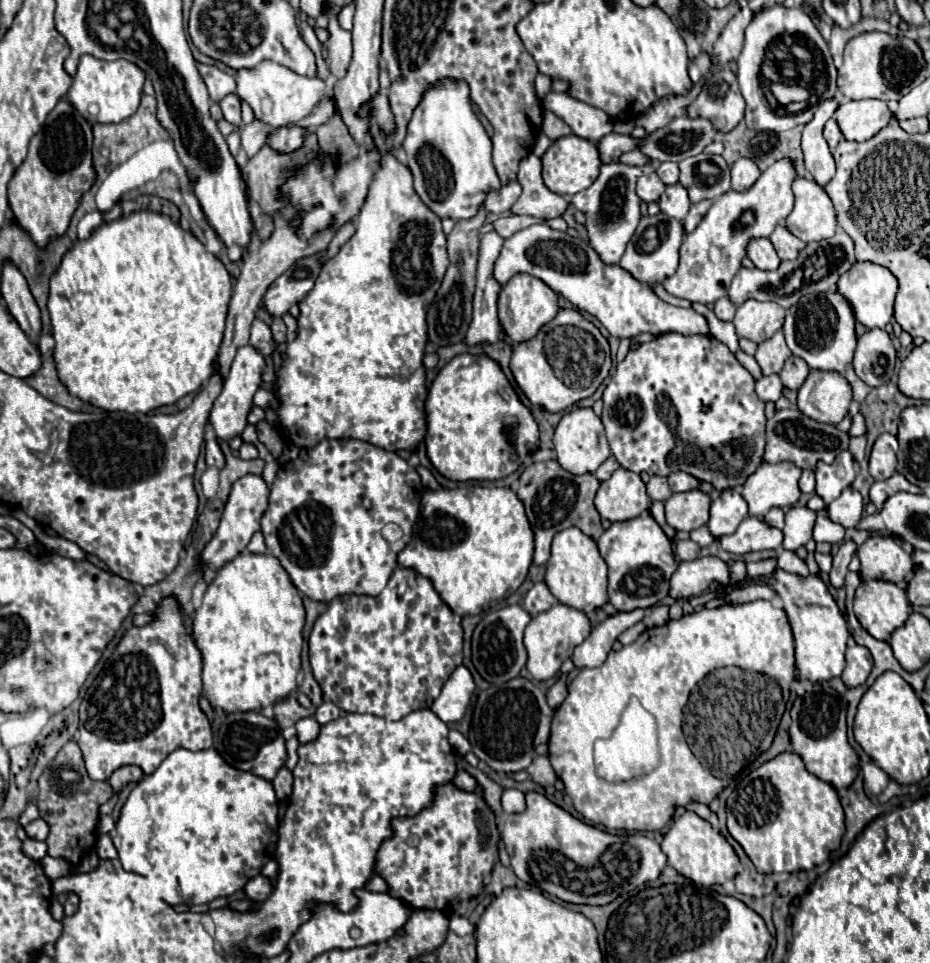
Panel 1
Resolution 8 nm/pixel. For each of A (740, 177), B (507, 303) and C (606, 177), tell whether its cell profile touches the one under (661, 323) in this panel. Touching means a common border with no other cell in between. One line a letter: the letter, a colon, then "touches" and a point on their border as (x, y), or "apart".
A: apart
B: touches (536, 277)
C: touches (598, 254)

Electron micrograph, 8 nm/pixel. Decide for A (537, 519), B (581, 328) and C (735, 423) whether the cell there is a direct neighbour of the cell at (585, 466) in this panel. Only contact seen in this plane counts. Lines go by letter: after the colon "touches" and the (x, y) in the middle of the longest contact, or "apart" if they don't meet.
A: touches (569, 471)
B: touches (568, 409)
C: touches (605, 435)

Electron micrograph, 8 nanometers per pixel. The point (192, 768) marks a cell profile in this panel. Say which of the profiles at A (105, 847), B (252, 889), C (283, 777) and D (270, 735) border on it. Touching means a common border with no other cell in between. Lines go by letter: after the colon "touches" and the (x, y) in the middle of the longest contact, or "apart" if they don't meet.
A: touches (114, 846)
B: touches (249, 879)
C: touches (274, 791)
D: touches (238, 768)

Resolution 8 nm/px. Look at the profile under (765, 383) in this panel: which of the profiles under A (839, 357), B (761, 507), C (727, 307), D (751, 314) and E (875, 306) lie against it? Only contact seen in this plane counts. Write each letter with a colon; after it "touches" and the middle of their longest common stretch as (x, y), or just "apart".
A: apart
B: apart
C: apart
D: apart
E: apart

